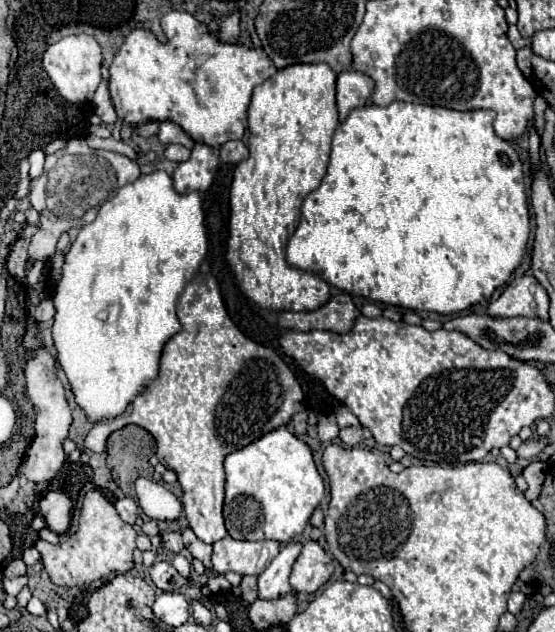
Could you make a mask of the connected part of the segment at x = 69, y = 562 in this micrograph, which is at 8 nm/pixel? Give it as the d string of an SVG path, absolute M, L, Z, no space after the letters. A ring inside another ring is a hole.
M91 490L85 494L83 510L79 518L79 530L69 536L61 544L51 544L39 539L35 547L41 554L43 564L51 580L59 586L82 586L90 584L93 580L99 580L107 574L125 574L133 568L133 550L137 538L137 530L123 522L115 510L115 506L97 490ZM75 542L75 544L67 544Z

